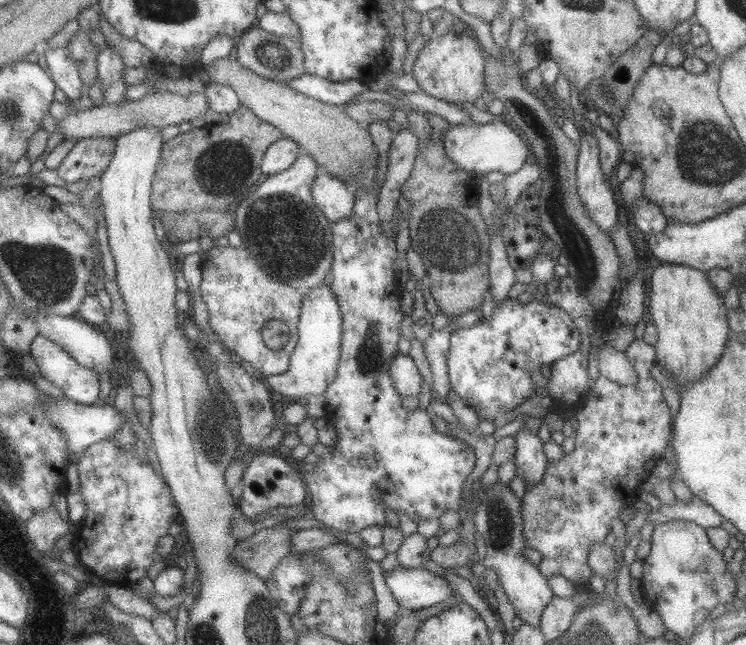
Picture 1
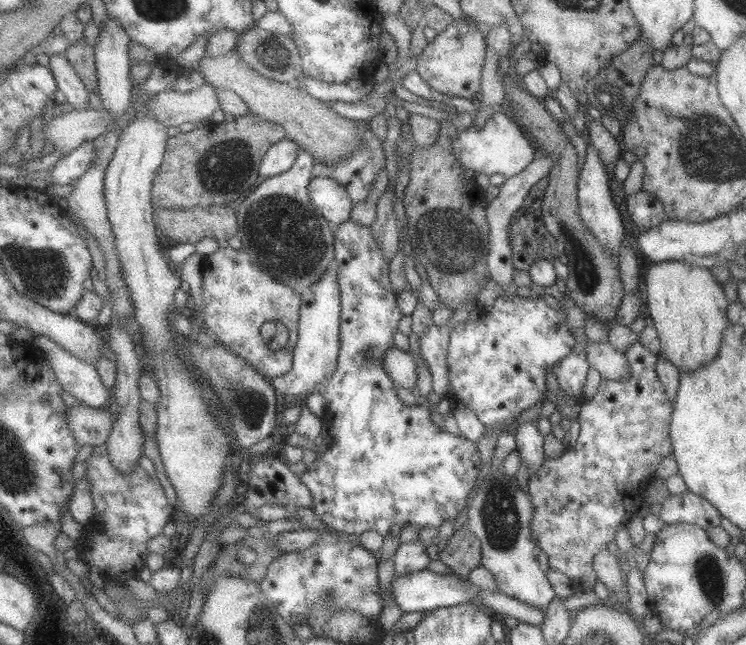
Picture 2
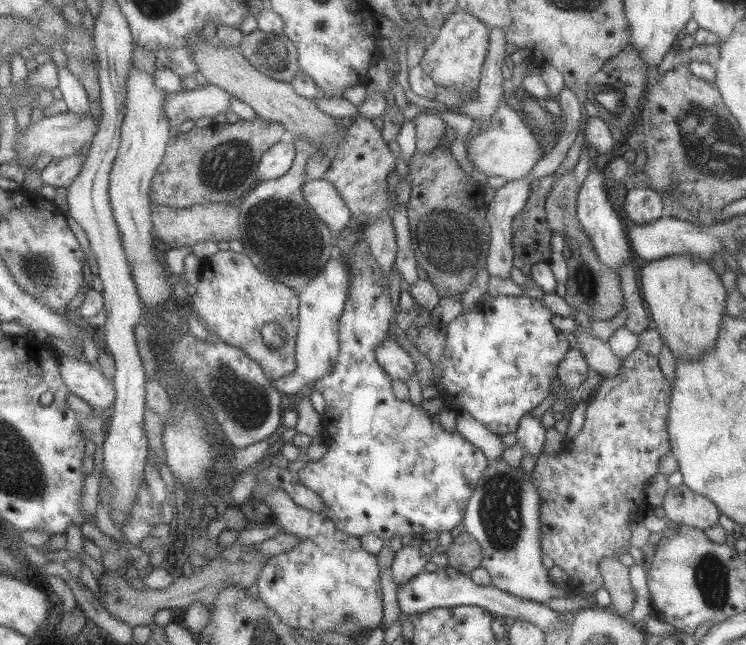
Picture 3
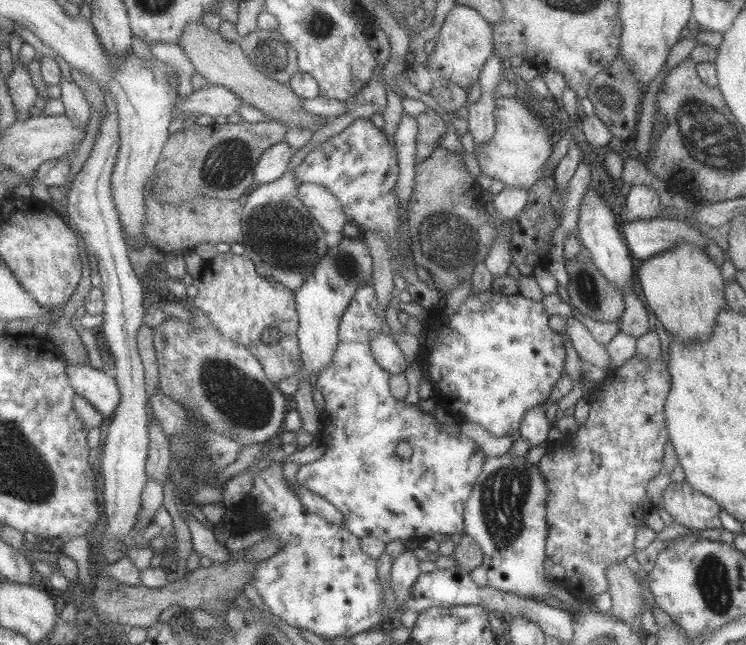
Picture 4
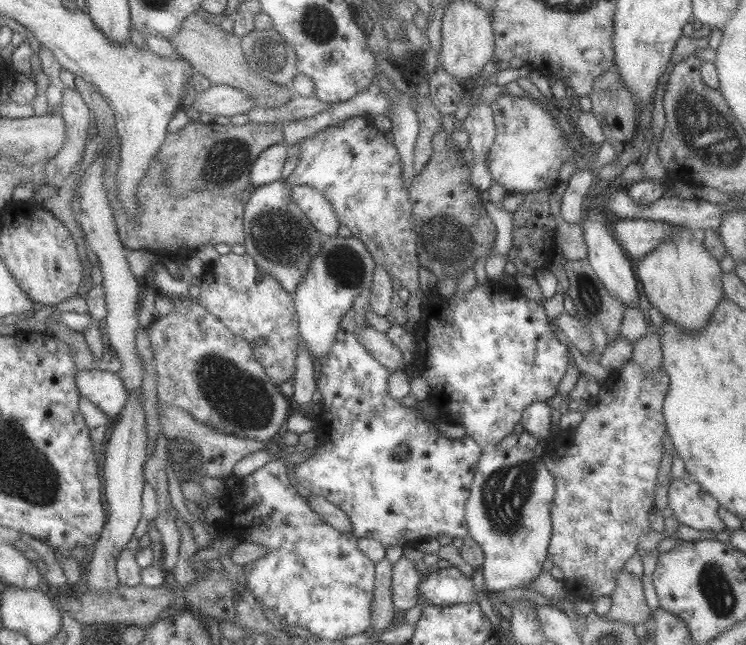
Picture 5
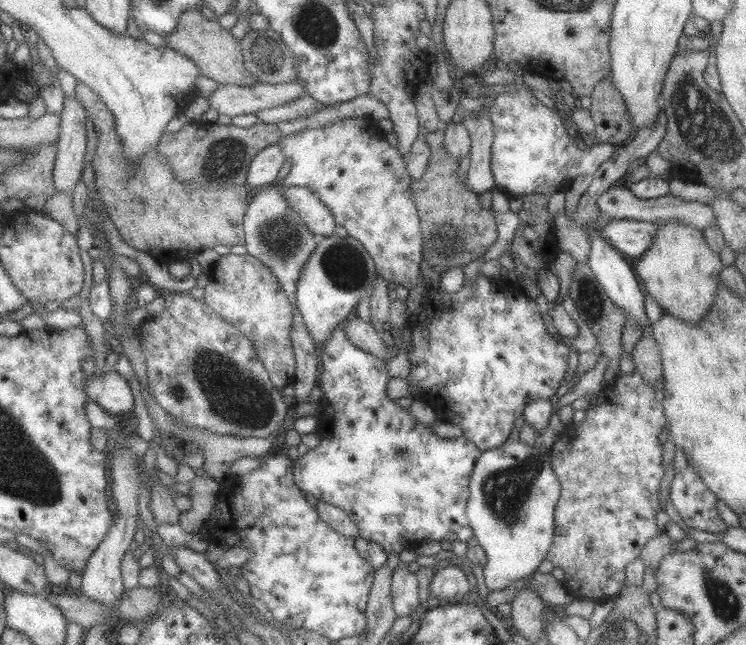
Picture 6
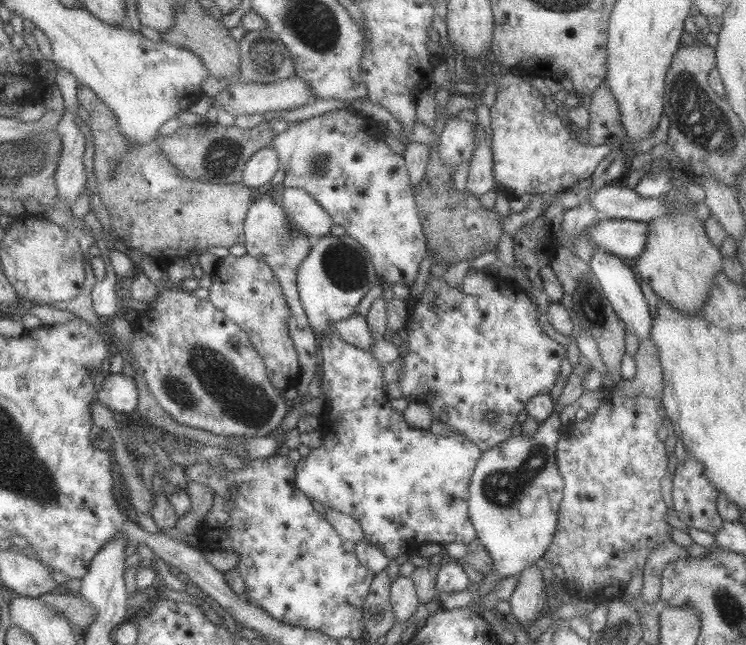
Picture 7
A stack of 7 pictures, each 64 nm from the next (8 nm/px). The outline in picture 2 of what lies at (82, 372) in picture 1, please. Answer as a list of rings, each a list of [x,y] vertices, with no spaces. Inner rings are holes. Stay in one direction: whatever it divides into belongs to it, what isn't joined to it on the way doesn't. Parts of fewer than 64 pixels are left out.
[[[45,335],[36,336],[34,346],[43,351],[64,390],[75,395],[80,402],[101,409],[115,398],[115,391],[107,389],[95,363],[83,361]]]

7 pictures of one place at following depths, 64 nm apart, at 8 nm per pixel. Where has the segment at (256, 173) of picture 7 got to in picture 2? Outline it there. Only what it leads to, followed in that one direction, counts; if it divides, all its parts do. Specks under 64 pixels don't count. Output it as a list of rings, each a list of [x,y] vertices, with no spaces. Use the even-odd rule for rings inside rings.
[[[289,137],[274,144],[262,160],[261,177],[263,179],[279,176],[293,168],[299,156],[300,144]]]

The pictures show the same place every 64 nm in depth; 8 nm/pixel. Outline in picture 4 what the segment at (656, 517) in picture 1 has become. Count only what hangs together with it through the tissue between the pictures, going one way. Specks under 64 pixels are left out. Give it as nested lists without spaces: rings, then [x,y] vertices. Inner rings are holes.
[[[685,481],[679,484],[671,482],[662,492],[661,504],[674,522],[685,528],[722,528],[717,517],[719,505]]]

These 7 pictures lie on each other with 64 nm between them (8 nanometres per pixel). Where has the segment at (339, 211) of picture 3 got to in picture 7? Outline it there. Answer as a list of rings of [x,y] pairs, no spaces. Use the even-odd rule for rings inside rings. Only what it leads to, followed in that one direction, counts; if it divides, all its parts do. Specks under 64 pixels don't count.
[[[284,187],[281,200],[287,217],[303,234],[315,241],[331,234],[334,220],[307,190]]]

